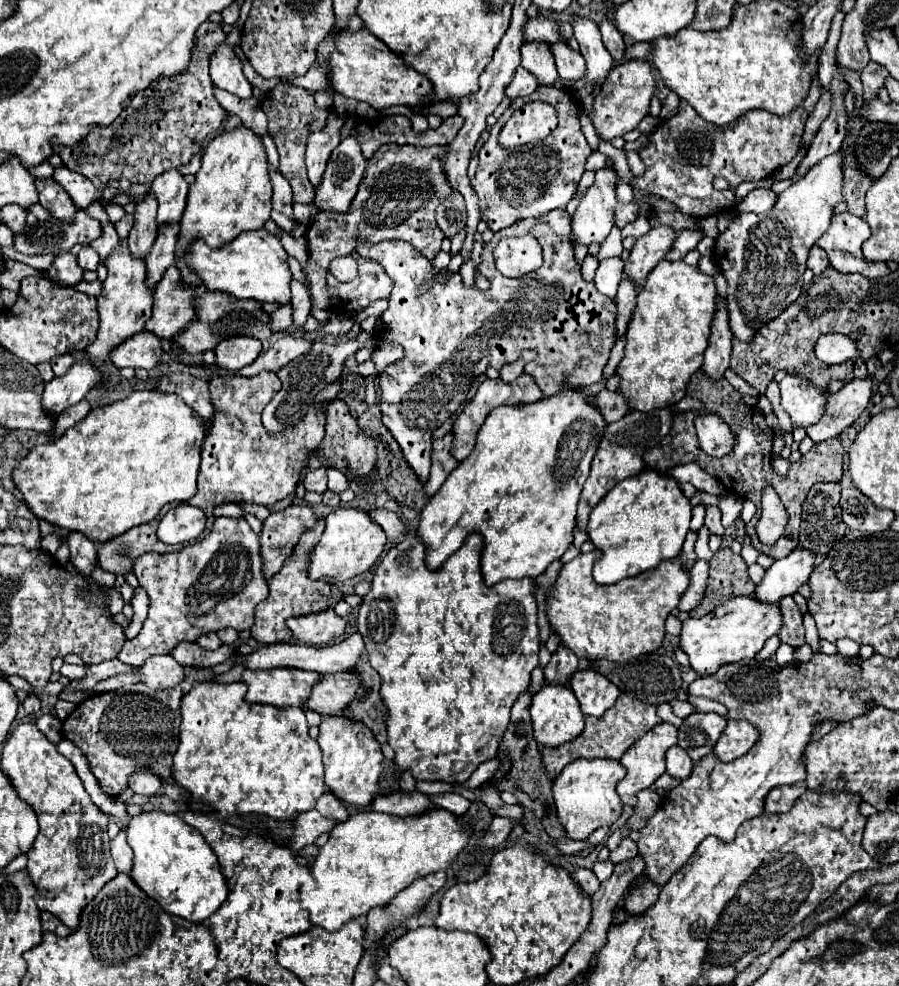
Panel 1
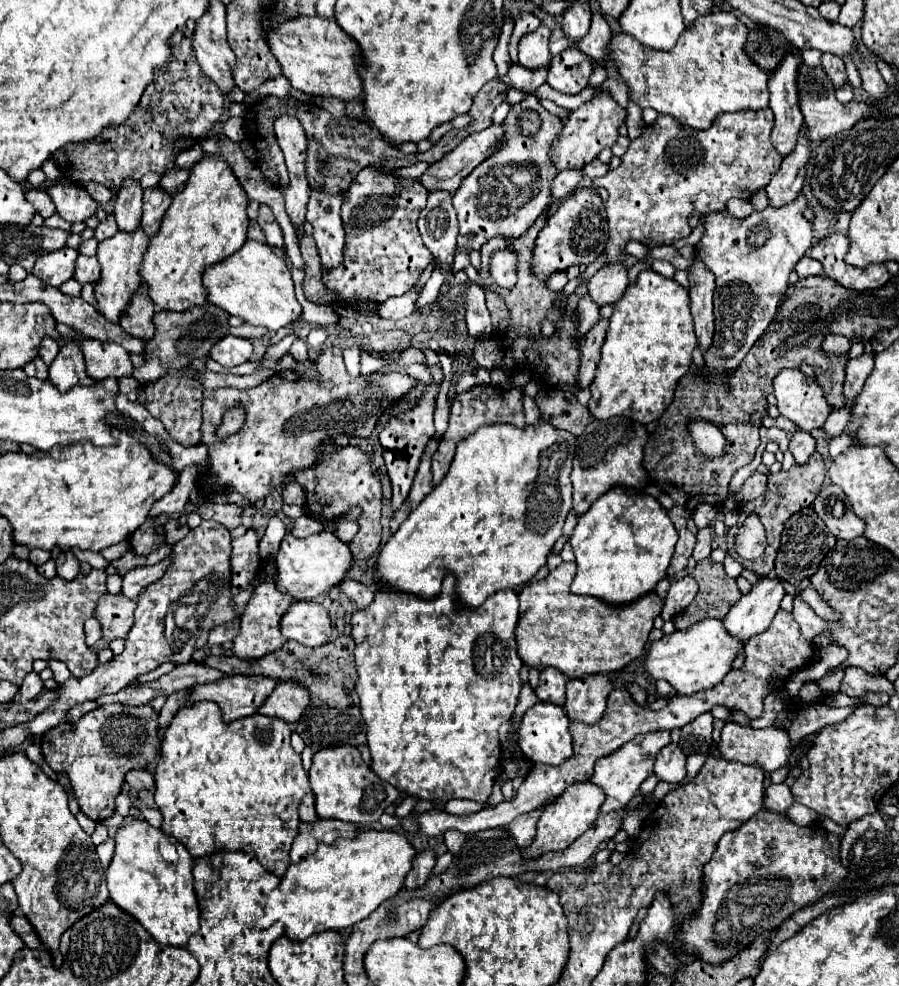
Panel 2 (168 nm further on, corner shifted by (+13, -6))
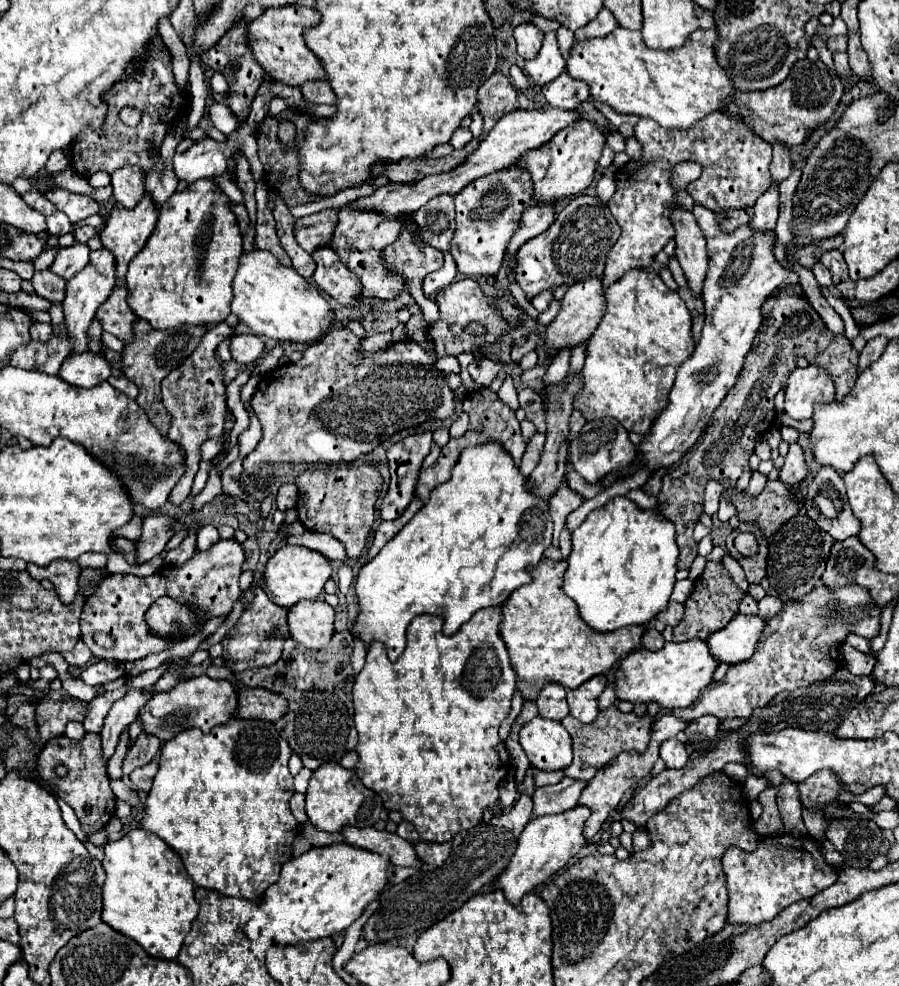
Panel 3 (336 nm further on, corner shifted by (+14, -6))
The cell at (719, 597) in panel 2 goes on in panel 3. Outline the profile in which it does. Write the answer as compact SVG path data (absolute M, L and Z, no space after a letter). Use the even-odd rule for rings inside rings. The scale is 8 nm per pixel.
M706 562L702 576L694 582L694 592L684 602L684 618L678 626L674 626L674 642L684 642L690 638L706 640L710 634L724 628L738 612L738 602L742 596L744 592L734 584L720 562Z

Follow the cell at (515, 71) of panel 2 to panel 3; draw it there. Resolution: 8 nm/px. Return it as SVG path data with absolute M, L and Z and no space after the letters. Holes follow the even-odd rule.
M548 32L546 38L544 38L544 44L542 44L542 50L538 52L538 56L532 58L532 60L528 60L524 64L524 74L534 84L544 86L550 80L554 80L560 72L564 72L564 68L566 68L566 62L560 56L556 34L554 32Z

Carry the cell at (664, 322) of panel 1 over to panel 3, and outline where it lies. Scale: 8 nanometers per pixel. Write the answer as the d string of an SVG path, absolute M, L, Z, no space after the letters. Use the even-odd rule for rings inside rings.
M636 268L636 270L632 270L632 272L626 272L616 284L608 286L608 288L606 288L606 300L608 300L608 302L606 302L606 314L602 316L602 320L600 320L596 332L592 334L592 338L590 338L590 342L588 342L586 362L584 362L584 386L582 386L582 390L580 390L580 392L576 394L576 398L574 398L574 408L580 410L586 420L598 420L598 418L604 418L604 416L612 416L612 418L616 418L628 432L648 434L650 428L652 428L652 424L654 424L654 420L658 418L658 414L668 406L668 394L670 394L670 390L672 390L672 384L674 384L674 380L676 380L676 372L678 372L680 364L684 364L684 360L688 360L688 358L692 356L692 352L694 352L692 314L690 314L690 310L686 308L684 300L678 296L678 292L670 290L670 288L660 280L658 274L648 272L648 270L644 270L644 268Z

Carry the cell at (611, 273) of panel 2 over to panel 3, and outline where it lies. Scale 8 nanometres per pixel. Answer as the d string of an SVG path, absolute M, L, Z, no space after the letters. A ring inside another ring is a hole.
M596 276L592 280L586 280L586 282L570 286L570 290L566 292L566 296L562 298L562 310L560 310L560 314L554 318L554 322L546 330L546 348L548 348L548 354L554 356L560 348L564 348L564 346L576 346L582 340L590 338L594 334L598 322L602 320L604 312L606 312L606 298L604 298L602 276Z

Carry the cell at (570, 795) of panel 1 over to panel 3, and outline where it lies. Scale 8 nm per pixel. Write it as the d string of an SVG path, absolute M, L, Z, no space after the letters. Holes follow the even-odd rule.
M576 806L558 816L534 818L526 824L508 868L500 874L500 878L496 878L496 886L506 894L506 898L512 904L518 904L526 892L534 890L538 884L544 884L550 876L554 876L558 870L562 870L568 864L568 860L586 844L582 830L584 830L584 822L590 814L592 812L588 808Z

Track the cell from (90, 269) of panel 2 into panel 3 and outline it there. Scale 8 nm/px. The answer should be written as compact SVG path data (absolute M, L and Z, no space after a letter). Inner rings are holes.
M96 250L90 252L90 262L84 270L80 270L74 278L68 280L66 286L66 298L62 302L64 308L64 318L66 318L66 330L68 330L68 340L72 344L72 354L82 354L88 352L88 326L92 322L92 318L96 316L98 306L110 296L112 288L116 286L116 278L114 278L114 256L110 252Z

